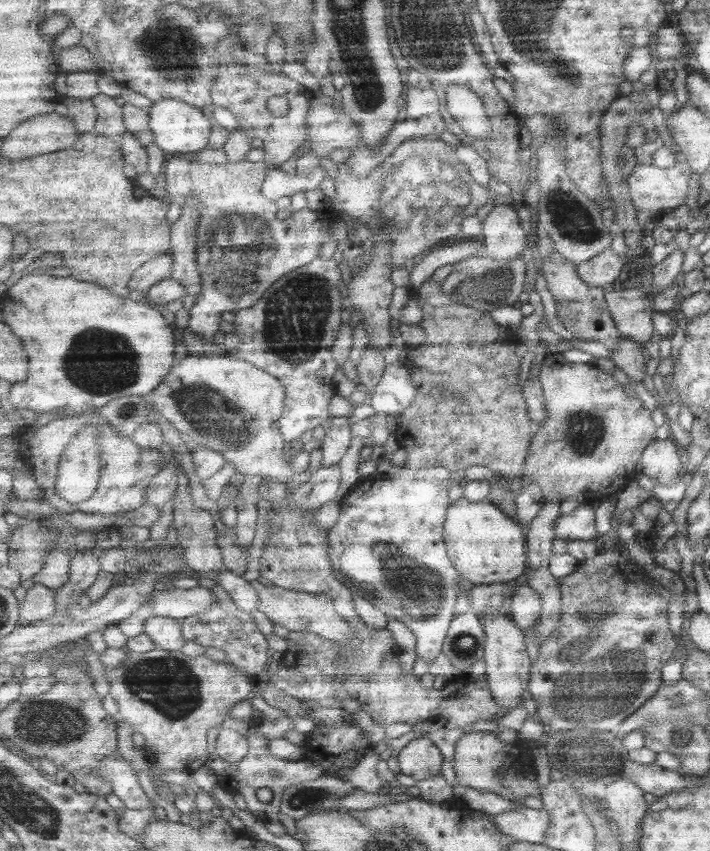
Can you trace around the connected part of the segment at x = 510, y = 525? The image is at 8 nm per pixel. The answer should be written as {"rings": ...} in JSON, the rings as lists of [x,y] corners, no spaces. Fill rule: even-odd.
{"rings":[[[459,500],[451,504],[445,524],[445,542],[449,556],[453,556],[453,564],[457,564],[461,576],[473,586],[515,582],[529,570],[529,538],[523,524],[505,514],[491,500]]]}

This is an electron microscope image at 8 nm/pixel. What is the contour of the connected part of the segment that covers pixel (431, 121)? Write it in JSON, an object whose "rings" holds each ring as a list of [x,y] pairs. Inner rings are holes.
{"rings":[[[429,114],[423,116],[419,120],[401,120],[397,122],[397,126],[393,128],[393,132],[389,134],[389,138],[385,140],[383,146],[379,148],[369,148],[369,146],[361,146],[357,152],[349,154],[349,166],[353,170],[353,176],[359,180],[365,180],[371,176],[373,170],[377,170],[377,166],[381,166],[403,142],[407,140],[419,140],[419,138],[439,138],[443,132],[447,130],[447,122],[441,114]]]}

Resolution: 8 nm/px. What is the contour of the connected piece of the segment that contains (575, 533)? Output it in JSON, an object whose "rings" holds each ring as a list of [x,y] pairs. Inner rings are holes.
{"rings":[[[595,504],[579,506],[575,512],[561,516],[557,520],[557,538],[567,540],[597,540],[597,520],[595,520]]]}

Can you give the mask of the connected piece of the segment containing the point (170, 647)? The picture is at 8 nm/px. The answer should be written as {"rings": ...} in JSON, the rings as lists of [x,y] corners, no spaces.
{"rings":[[[151,618],[145,626],[147,626],[145,632],[149,632],[157,650],[181,652],[181,648],[185,646],[185,636],[183,636],[183,624],[181,622],[171,620],[171,618]]]}

